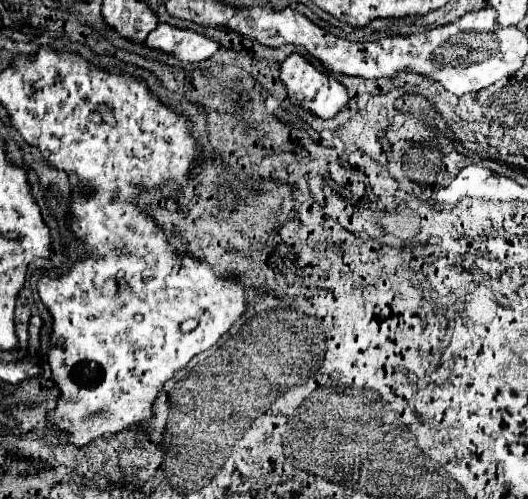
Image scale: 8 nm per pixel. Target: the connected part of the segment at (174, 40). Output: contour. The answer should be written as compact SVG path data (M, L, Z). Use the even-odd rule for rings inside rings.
M160 23L146 39L150 47L176 55L184 63L198 63L220 49L220 43L204 33L180 29L170 23Z

